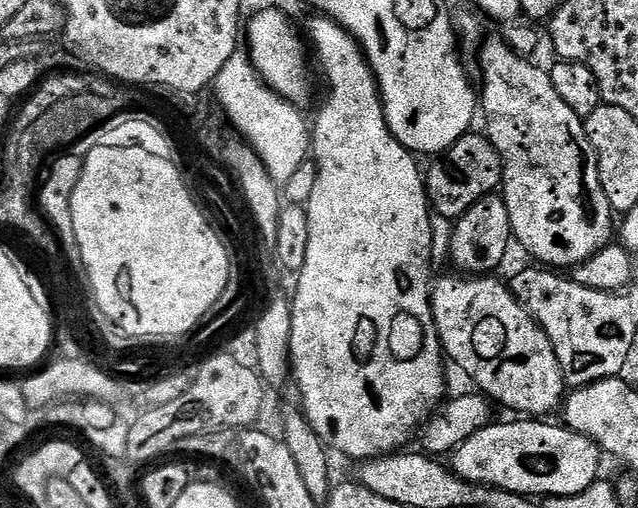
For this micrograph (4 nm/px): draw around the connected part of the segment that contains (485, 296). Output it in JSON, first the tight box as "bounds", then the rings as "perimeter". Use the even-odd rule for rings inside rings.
{"bounds":[431,274,565,417],"perimeter":[[[462,274],[447,275],[444,279],[436,278],[433,283],[431,292],[431,312],[435,315],[435,327],[439,330],[439,338],[442,342],[443,349],[448,360],[451,359],[476,383],[478,390],[482,392],[488,400],[500,403],[503,407],[508,407],[511,411],[520,411],[523,417],[547,417],[550,411],[558,412],[561,404],[565,399],[565,384],[563,382],[563,374],[561,373],[561,365],[557,361],[557,353],[553,349],[553,345],[549,341],[549,337],[545,333],[545,329],[541,329],[541,325],[531,316],[523,307],[523,304],[515,298],[514,294],[502,283],[501,280],[495,279],[499,277],[464,277]]]}

